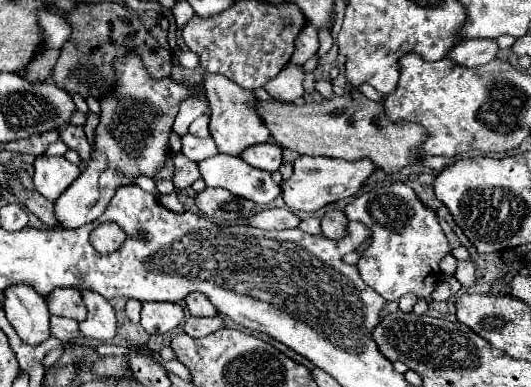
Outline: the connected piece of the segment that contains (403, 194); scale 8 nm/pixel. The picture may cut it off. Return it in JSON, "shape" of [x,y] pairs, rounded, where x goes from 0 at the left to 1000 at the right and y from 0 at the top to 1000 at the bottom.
{"shape":[[[740,473],[729,483],[706,483],[695,499],[665,514],[653,535],[650,535],[650,556],[657,571],[676,571],[684,581],[691,581],[691,592],[699,597],[695,612],[695,633],[691,643],[680,654],[680,669],[672,680],[672,695],[680,705],[680,721],[706,747],[725,778],[751,778],[759,762],[778,757],[785,773],[797,773],[804,783],[815,783],[812,762],[823,747],[827,731],[827,680],[834,664],[842,664],[849,654],[849,633],[823,571],[823,556],[815,540],[800,535],[789,509],[782,504],[782,494],[763,478],[763,473]]]}

